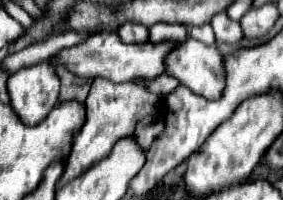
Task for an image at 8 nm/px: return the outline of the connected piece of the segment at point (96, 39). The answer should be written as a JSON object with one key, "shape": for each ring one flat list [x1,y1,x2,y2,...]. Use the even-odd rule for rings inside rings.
{"shape":[[100,31,76,47,64,49,60,55,52,57,50,63,62,63,62,65,66,65,68,71,72,71,74,75,80,75,80,77,90,77,90,79,102,77,112,83,128,83,128,81,136,81,136,79,156,79,158,75,162,75,166,69,166,65,164,65,166,53,170,53,176,45,178,45,178,41,162,41,162,43,146,41,146,43,126,45,118,39,118,35,114,31]]}

